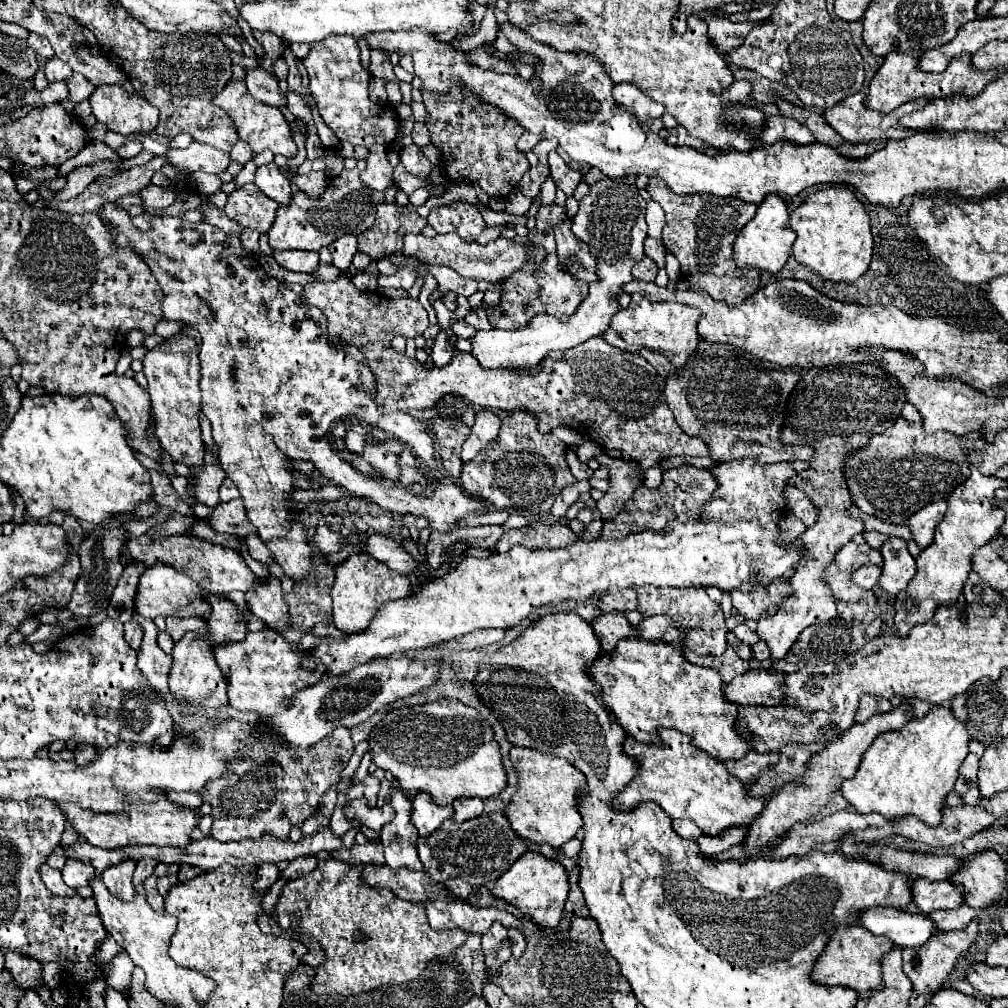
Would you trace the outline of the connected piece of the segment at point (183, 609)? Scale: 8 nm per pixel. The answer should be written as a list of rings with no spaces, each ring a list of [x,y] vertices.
[[[156,563],[154,567],[148,567],[140,581],[138,581],[138,589],[136,589],[136,601],[134,601],[136,611],[144,617],[144,619],[156,619],[156,617],[176,617],[176,619],[184,619],[184,617],[208,617],[208,611],[212,611],[212,607],[208,607],[208,601],[202,598],[201,588],[187,575],[182,575],[178,571],[172,571],[172,567],[164,565],[164,563]]]

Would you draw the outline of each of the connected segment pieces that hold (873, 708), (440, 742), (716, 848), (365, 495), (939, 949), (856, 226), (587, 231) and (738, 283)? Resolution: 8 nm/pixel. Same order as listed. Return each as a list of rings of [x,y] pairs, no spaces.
[[[864,695],[864,697],[860,697],[860,705],[858,705],[858,711],[856,711],[856,723],[864,723],[872,715],[884,713],[884,711],[890,711],[890,709],[892,709],[892,705],[890,705],[888,699],[876,699],[872,695]]]
[[[456,699],[392,709],[372,729],[368,743],[374,765],[392,771],[404,793],[426,791],[442,807],[460,797],[494,797],[508,783],[492,727],[476,709]]]
[[[736,827],[736,829],[730,829],[730,831],[726,831],[726,833],[720,833],[718,837],[702,835],[696,843],[698,843],[700,851],[702,851],[706,857],[710,857],[710,855],[718,855],[720,851],[726,851],[728,847],[740,843],[740,839],[744,839],[744,835],[746,835],[746,831],[740,829],[740,827]]]
[[[156,217],[150,229],[154,243],[156,243],[156,253],[166,257],[166,271],[174,275],[176,279],[190,283],[196,293],[210,305],[216,321],[224,329],[226,337],[230,343],[234,343],[236,349],[236,367],[234,375],[236,381],[244,387],[244,395],[240,397],[240,403],[244,409],[248,409],[256,421],[264,427],[274,437],[274,443],[292,459],[296,461],[310,461],[314,467],[326,477],[328,483],[346,489],[352,497],[374,503],[382,511],[390,513],[414,513],[422,515],[428,519],[430,529],[440,531],[440,533],[452,533],[460,529],[460,519],[466,519],[466,515],[484,515],[488,511],[484,499],[476,499],[474,495],[468,495],[468,491],[460,489],[458,483],[438,483],[438,485],[426,485],[422,495],[414,495],[408,489],[402,487],[384,487],[370,475],[360,473],[352,465],[352,455],[346,447],[346,435],[354,429],[354,425],[368,425],[372,423],[378,429],[384,429],[398,441],[406,441],[406,447],[414,451],[416,457],[420,457],[430,473],[436,473],[442,469],[442,461],[436,457],[434,451],[434,439],[428,433],[428,425],[420,421],[418,417],[404,413],[404,411],[394,411],[394,413],[384,413],[384,409],[378,405],[378,393],[366,391],[360,371],[362,363],[358,363],[354,357],[346,355],[342,349],[334,349],[328,341],[328,331],[326,331],[326,317],[320,313],[318,307],[310,307],[308,303],[302,301],[300,295],[290,291],[284,283],[278,279],[270,277],[264,273],[262,265],[258,259],[248,253],[238,237],[224,235],[218,227],[212,227],[204,221],[200,223],[186,223],[184,219],[176,217]]]
[[[970,923],[964,931],[944,931],[940,935],[934,935],[932,939],[928,939],[922,947],[916,949],[904,949],[904,973],[906,977],[914,983],[914,991],[918,995],[934,995],[954,973],[956,961],[960,955],[964,955],[968,951],[968,947],[972,945],[972,941],[976,941],[978,935],[978,923]]]
[[[828,187],[812,193],[798,209],[790,213],[790,227],[798,235],[792,255],[820,277],[828,281],[850,283],[866,273],[874,243],[870,233],[870,219],[864,205],[850,189]]]
[[[604,177],[602,181],[594,183],[590,193],[580,201],[580,209],[572,219],[572,231],[578,239],[588,243],[592,257],[596,259],[596,273],[598,281],[590,285],[588,297],[582,301],[578,311],[568,321],[556,321],[550,315],[536,315],[526,329],[518,331],[502,331],[502,329],[488,329],[478,331],[470,337],[472,355],[478,359],[482,367],[496,369],[496,367],[520,367],[532,369],[536,367],[550,351],[566,351],[584,343],[588,337],[600,335],[608,329],[610,317],[620,309],[616,303],[616,295],[622,293],[622,285],[632,281],[632,267],[644,259],[644,239],[648,225],[644,221],[646,215],[646,201],[638,193],[636,185],[624,179],[610,179]]]
[[[652,177],[646,191],[658,201],[666,213],[666,225],[662,241],[680,261],[682,279],[690,283],[690,289],[704,289],[716,301],[742,303],[748,295],[760,289],[760,273],[754,269],[740,269],[732,259],[732,245],[738,231],[756,215],[754,203],[744,203],[740,199],[716,199],[712,195],[676,195],[668,187]]]

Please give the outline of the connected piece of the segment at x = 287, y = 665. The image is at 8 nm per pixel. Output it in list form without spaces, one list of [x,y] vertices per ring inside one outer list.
[[[262,629],[262,631],[248,631],[246,639],[240,643],[222,643],[212,647],[212,653],[216,655],[216,663],[222,669],[226,683],[228,683],[228,699],[230,705],[234,705],[238,711],[254,711],[258,715],[270,715],[276,713],[284,707],[284,701],[290,699],[296,691],[314,685],[316,681],[322,679],[322,673],[326,671],[324,665],[318,665],[314,671],[306,671],[302,669],[302,659],[306,657],[306,651],[302,651],[296,643],[286,641],[284,637],[280,637],[276,631],[272,629]]]

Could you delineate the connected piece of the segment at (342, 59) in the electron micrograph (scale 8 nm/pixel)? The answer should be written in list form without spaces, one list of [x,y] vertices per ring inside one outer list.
[[[330,35],[328,39],[320,41],[320,43],[312,43],[310,45],[310,51],[308,55],[304,57],[304,67],[310,75],[310,93],[318,105],[318,111],[320,111],[320,117],[324,119],[324,123],[340,137],[348,137],[348,141],[352,145],[364,145],[370,155],[368,155],[368,167],[366,171],[360,173],[360,179],[372,187],[372,189],[378,189],[378,191],[386,191],[388,187],[394,185],[394,179],[392,179],[392,165],[390,161],[386,159],[386,143],[392,143],[396,133],[398,133],[398,118],[396,110],[383,104],[373,103],[368,99],[368,83],[370,83],[370,75],[362,69],[360,65],[360,47],[358,47],[358,41],[350,35]]]

